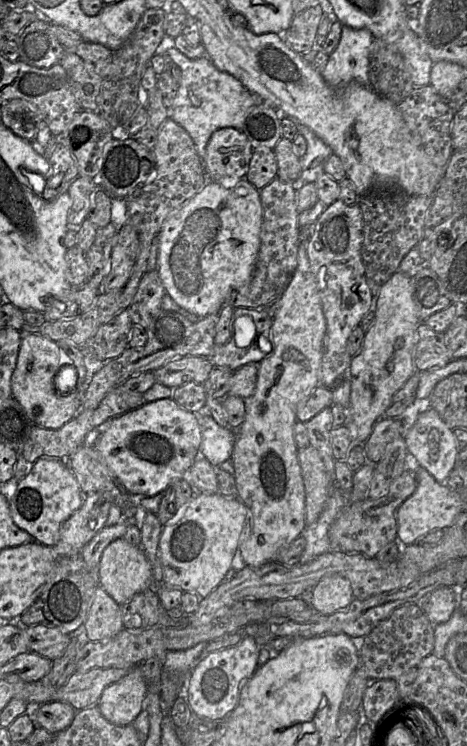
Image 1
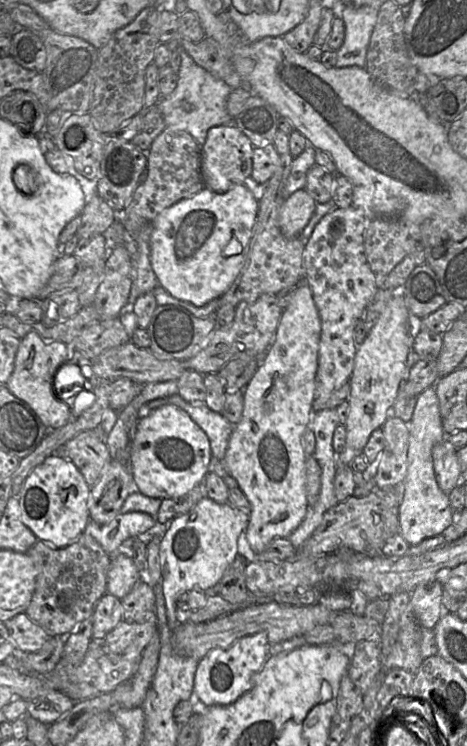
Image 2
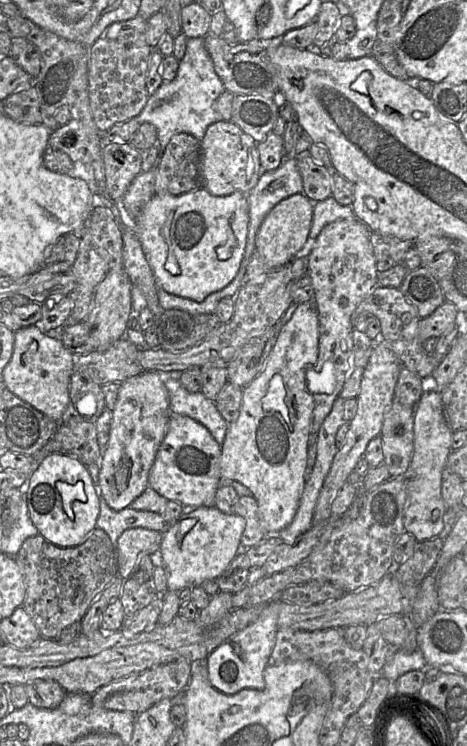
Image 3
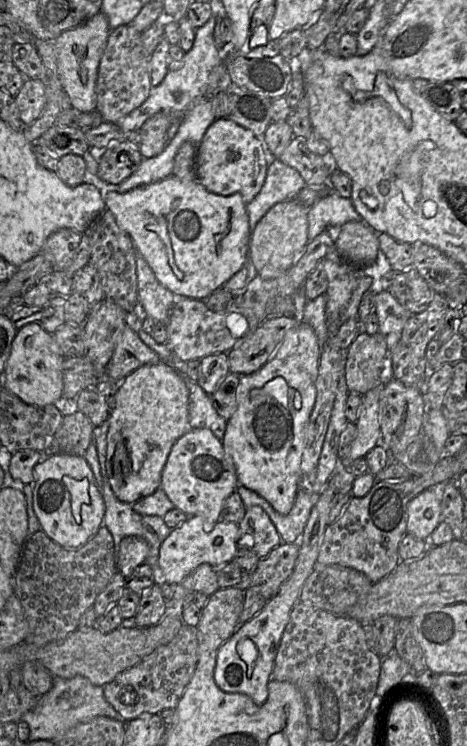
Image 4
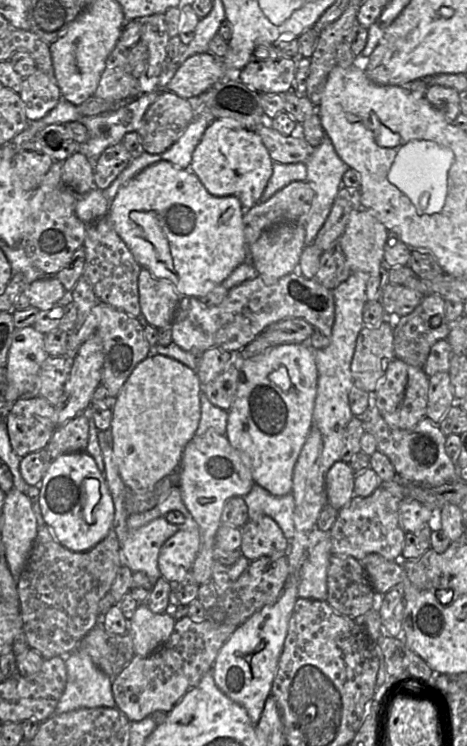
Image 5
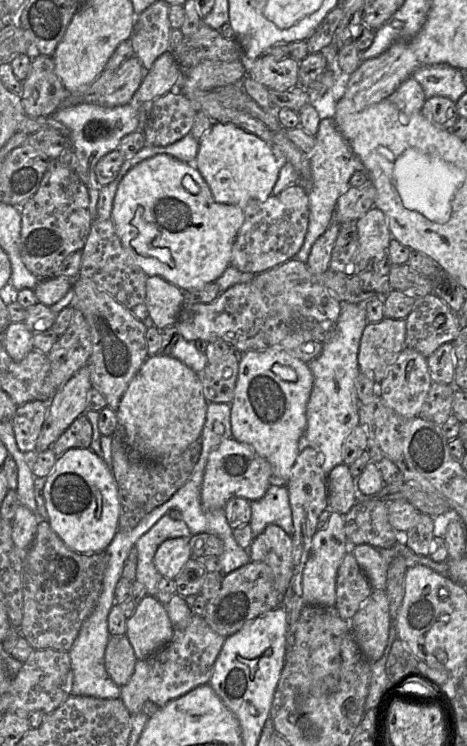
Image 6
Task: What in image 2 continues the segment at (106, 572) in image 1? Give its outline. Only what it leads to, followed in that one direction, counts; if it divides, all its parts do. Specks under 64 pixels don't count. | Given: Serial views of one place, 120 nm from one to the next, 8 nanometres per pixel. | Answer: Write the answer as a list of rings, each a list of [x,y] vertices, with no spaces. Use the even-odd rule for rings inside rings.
[[[118,552],[111,556],[107,573],[107,592],[120,600],[141,580],[141,572],[131,557]]]

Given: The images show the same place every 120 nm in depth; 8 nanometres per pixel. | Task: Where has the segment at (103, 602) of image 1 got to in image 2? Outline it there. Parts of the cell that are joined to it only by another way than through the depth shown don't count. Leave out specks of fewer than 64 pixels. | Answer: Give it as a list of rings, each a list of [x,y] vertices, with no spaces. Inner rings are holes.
[[[109,593],[104,594],[95,605],[92,620],[92,637],[103,639],[123,620],[121,600]]]

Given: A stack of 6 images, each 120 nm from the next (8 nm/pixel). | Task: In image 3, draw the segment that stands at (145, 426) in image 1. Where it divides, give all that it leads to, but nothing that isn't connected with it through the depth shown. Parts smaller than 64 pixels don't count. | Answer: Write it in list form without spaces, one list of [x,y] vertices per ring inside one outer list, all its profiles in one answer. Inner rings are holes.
[[[172,413],[149,472],[149,487],[182,506],[215,506],[216,491],[225,484],[220,471],[221,450],[221,445],[203,424],[188,416]]]

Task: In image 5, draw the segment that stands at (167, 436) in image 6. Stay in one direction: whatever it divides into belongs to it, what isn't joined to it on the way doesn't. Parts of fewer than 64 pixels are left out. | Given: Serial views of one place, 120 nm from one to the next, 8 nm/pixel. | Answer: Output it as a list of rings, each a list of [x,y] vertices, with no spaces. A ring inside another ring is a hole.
[[[151,353],[137,364],[115,398],[110,426],[118,472],[128,489],[137,493],[151,491],[159,480],[179,468],[184,448],[194,438],[199,426],[201,392],[197,372],[178,360]]]

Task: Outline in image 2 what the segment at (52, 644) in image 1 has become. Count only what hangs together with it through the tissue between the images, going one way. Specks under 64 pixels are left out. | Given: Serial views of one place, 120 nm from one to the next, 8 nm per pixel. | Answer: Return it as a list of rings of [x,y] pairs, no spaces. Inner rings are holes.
[[[25,612],[4,622],[16,650],[36,652],[51,638],[46,631],[32,621]]]

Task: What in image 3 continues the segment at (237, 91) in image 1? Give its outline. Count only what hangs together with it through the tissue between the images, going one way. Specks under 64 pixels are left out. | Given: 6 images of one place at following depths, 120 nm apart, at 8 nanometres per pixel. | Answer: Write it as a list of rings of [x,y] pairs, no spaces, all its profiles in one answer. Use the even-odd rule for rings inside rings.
[[[188,38],[186,52],[180,60],[176,77],[172,81],[162,82],[148,97],[145,107],[134,119],[137,119],[140,124],[150,123],[156,127],[161,156],[175,134],[187,133],[200,142],[203,140],[208,127],[222,120],[216,110],[216,100],[224,91],[224,84],[215,72],[204,38]]]

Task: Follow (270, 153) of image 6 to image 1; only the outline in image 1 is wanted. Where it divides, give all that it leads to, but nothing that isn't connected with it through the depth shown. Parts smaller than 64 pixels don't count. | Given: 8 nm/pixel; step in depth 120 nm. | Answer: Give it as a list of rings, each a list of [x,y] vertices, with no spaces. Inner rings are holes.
[[[218,129],[206,147],[204,167],[207,181],[219,182],[225,177],[245,179],[252,155],[253,148],[241,130]]]

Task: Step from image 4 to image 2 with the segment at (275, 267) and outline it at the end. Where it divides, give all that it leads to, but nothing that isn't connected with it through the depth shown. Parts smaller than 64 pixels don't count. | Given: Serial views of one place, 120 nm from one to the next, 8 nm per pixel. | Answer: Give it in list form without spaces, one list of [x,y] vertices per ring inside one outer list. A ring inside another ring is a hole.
[[[305,188],[294,192],[284,201],[279,213],[279,225],[286,238],[301,238],[315,212],[316,204]]]

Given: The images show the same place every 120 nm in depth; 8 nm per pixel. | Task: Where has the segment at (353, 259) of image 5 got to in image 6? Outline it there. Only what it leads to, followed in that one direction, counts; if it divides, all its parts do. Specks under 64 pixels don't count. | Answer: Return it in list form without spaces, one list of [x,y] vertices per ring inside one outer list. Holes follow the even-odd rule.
[[[377,207],[370,209],[356,222],[363,256],[371,262],[388,249],[392,239],[387,218]]]

